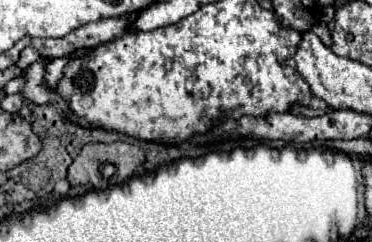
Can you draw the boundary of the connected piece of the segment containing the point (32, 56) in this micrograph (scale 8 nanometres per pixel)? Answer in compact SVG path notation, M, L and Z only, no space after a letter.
M27 46L27 48L21 52L21 58L19 58L17 66L19 66L19 68L27 68L29 64L33 64L33 62L37 62L37 60L39 60L39 52L35 52L35 48Z

